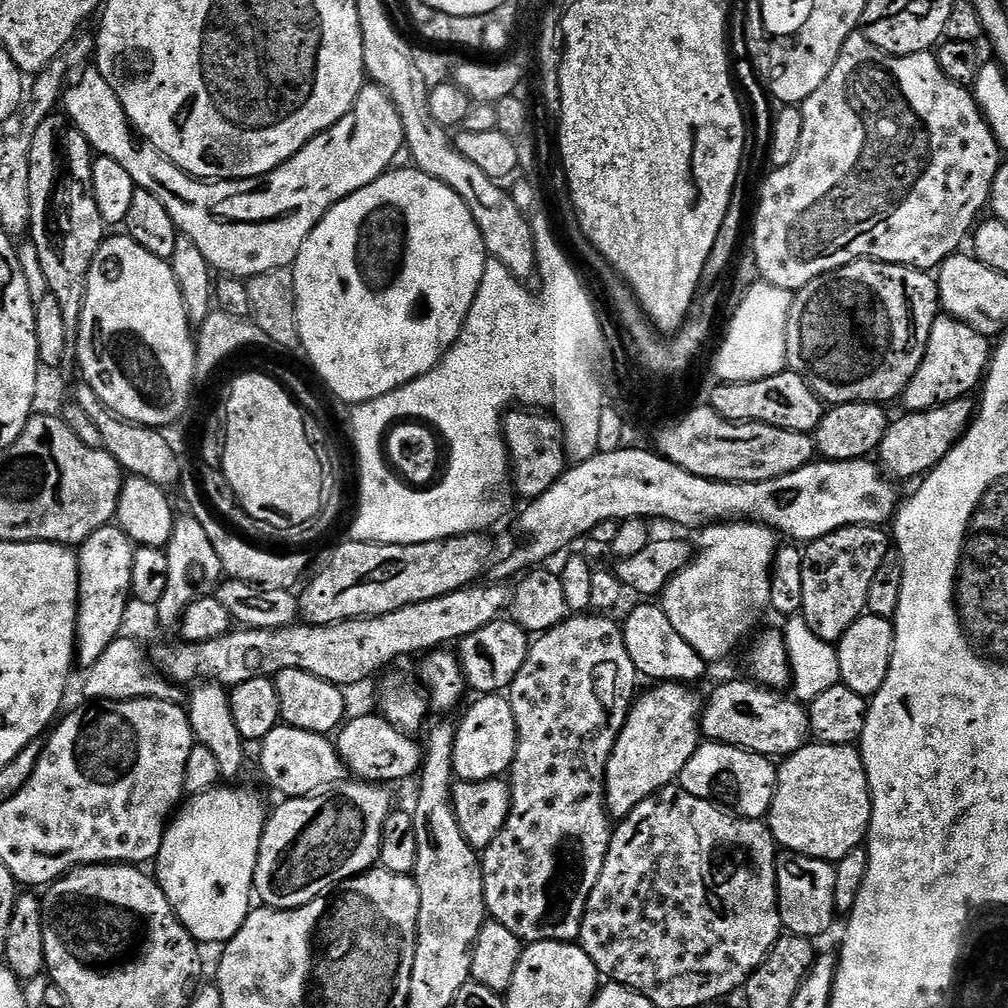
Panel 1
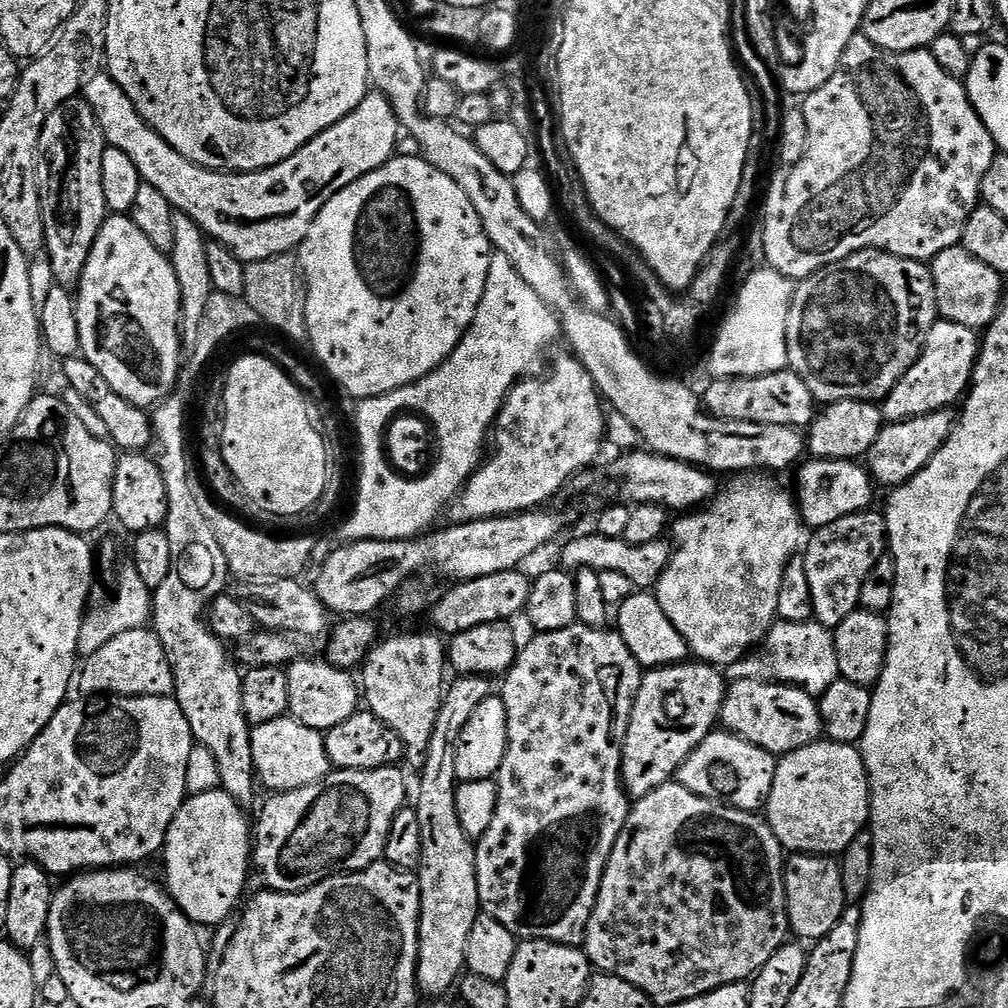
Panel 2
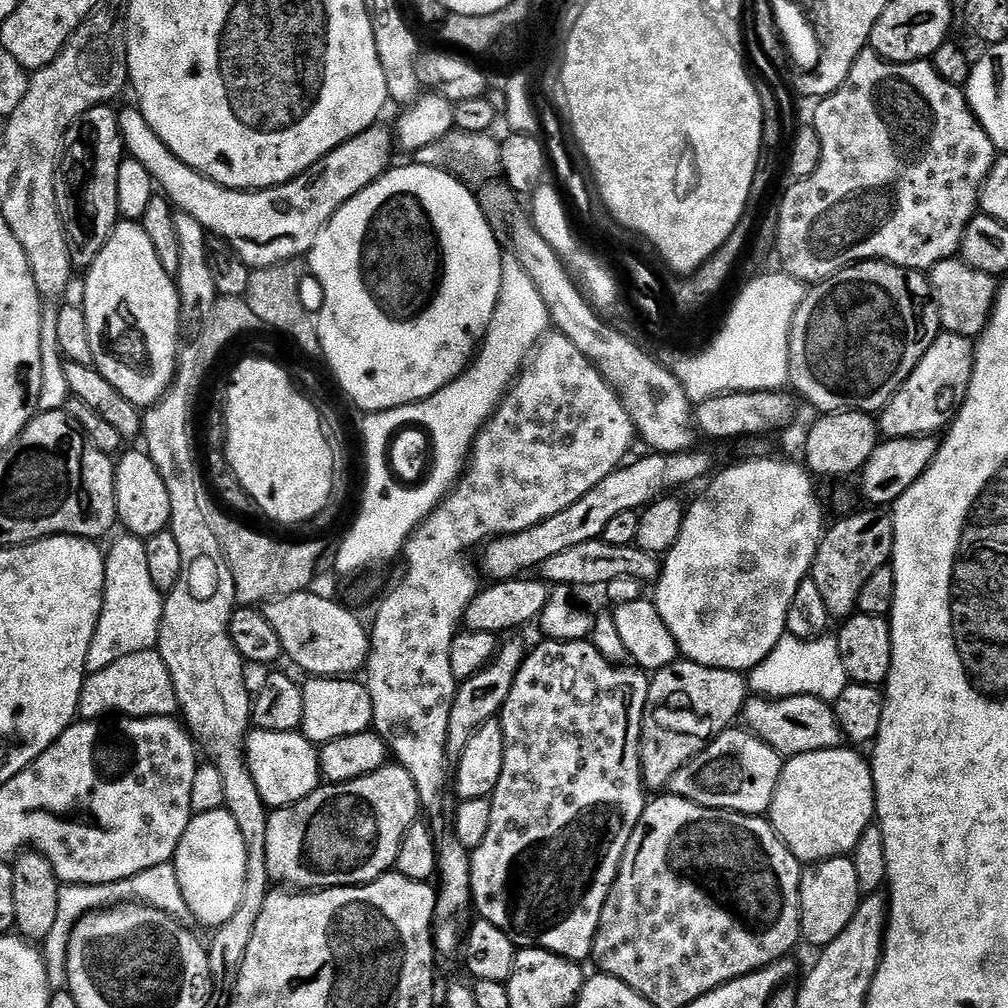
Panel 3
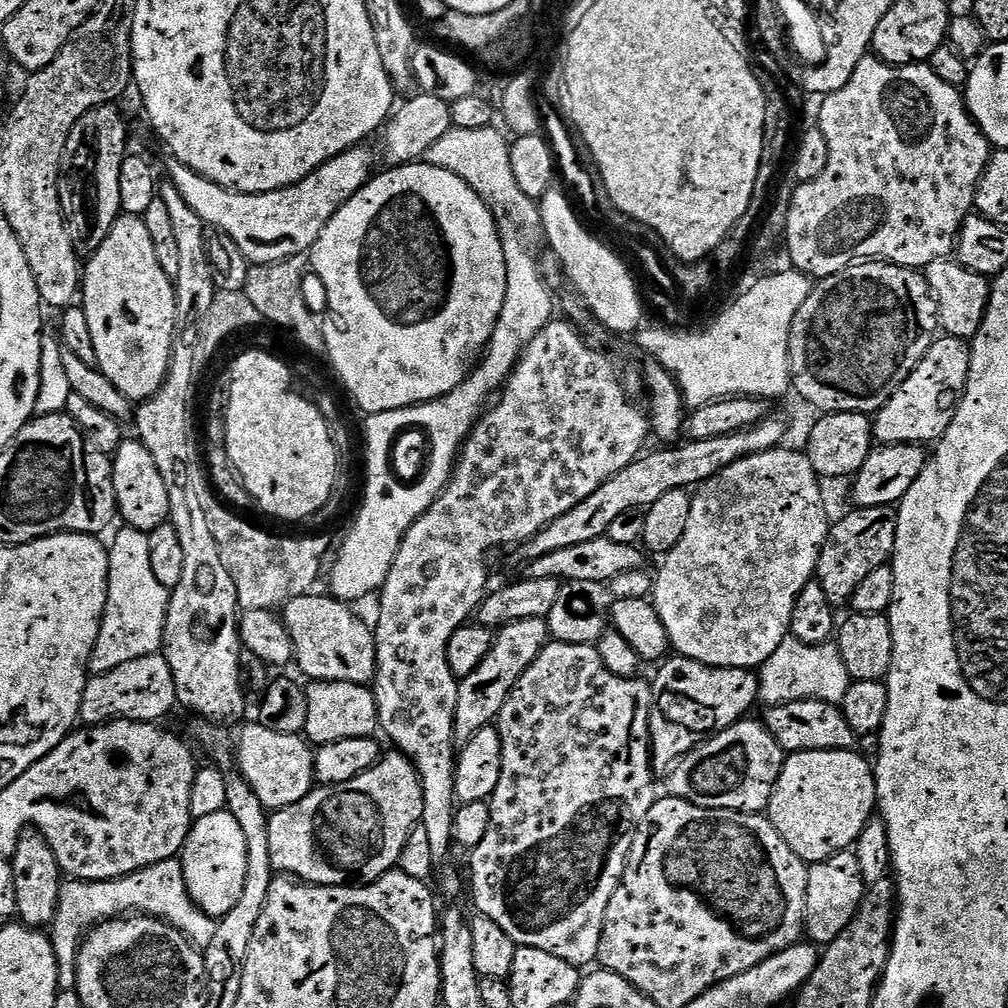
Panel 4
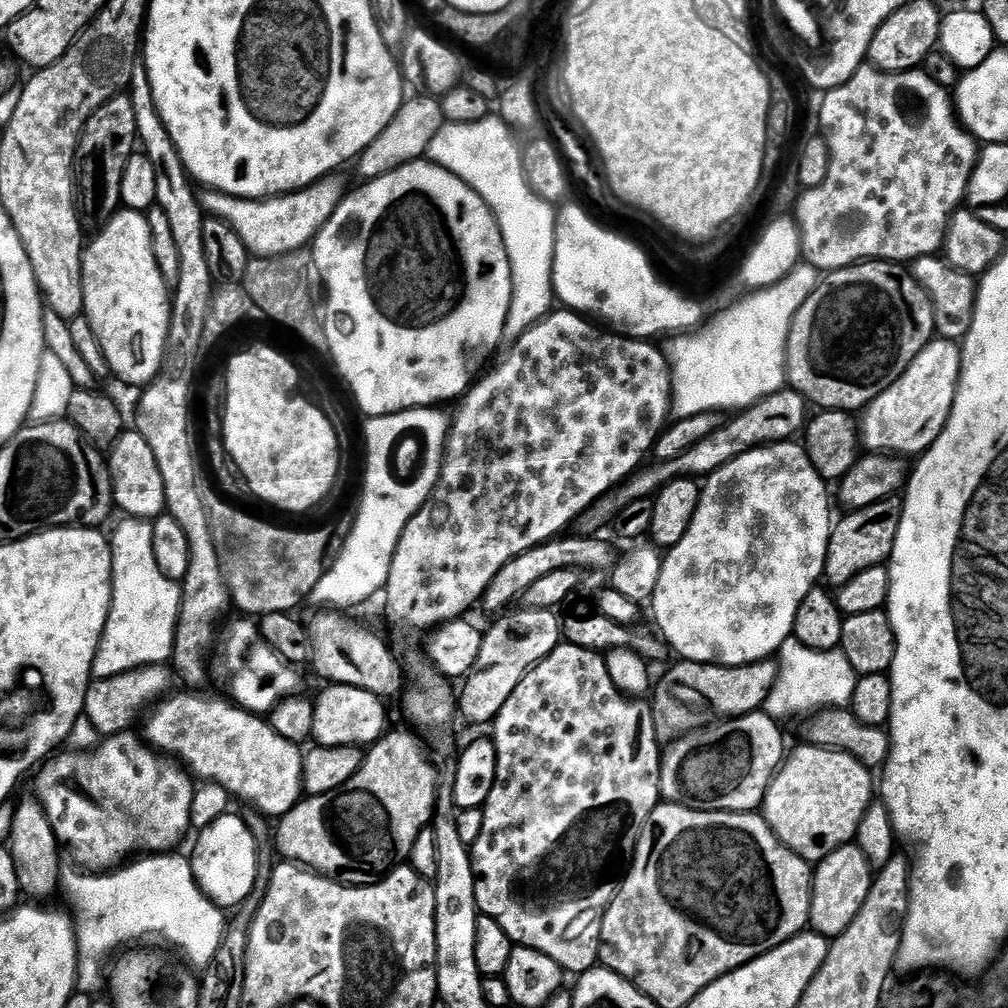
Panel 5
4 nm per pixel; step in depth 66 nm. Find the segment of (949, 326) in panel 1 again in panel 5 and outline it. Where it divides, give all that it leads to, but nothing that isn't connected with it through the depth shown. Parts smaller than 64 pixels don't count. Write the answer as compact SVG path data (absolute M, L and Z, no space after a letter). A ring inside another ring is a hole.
M933 338L910 362L910 366L862 412L858 431L869 453L891 454L897 458L919 457L942 434L952 413L960 385L961 345L955 340ZM864 416L864 420L863 420Z

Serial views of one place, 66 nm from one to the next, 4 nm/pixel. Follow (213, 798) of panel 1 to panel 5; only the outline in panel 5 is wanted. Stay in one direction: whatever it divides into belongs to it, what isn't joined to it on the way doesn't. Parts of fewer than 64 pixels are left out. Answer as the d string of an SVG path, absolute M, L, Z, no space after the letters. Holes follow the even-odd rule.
M235 814L218 818L199 833L196 849L190 855L192 877L200 891L218 908L231 910L247 898L254 884L254 876L248 872L252 860L248 857L248 830Z

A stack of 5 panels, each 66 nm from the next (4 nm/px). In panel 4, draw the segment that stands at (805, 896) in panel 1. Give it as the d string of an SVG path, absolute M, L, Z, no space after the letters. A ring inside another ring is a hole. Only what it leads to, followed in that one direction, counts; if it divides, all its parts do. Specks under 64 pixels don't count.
M855 851L839 852L829 860L811 865L808 869L804 903L804 932L807 939L816 946L834 943L856 917L856 911L864 901L865 891L866 885Z

